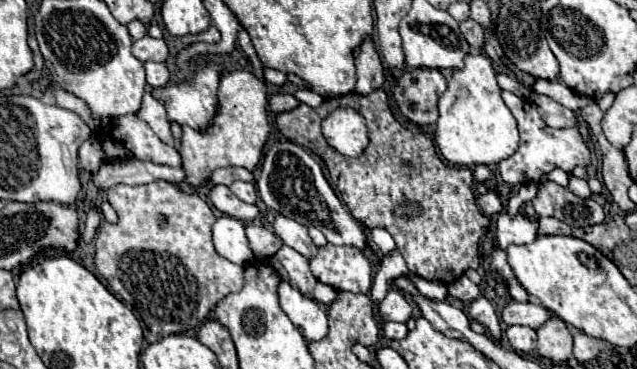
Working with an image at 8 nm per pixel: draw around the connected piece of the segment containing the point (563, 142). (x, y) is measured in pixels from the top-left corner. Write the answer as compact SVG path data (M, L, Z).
M502 92L502 98L504 98L506 106L510 108L512 116L516 118L518 130L520 130L518 150L510 158L506 158L498 164L500 176L506 184L538 182L542 174L548 174L554 168L562 168L566 172L572 172L572 168L576 168L576 166L588 166L590 150L586 148L586 144L580 138L580 132L576 128L572 128L572 130L550 130L540 120L540 114L538 114L538 110L534 110L534 104L530 100L522 100L512 92Z

